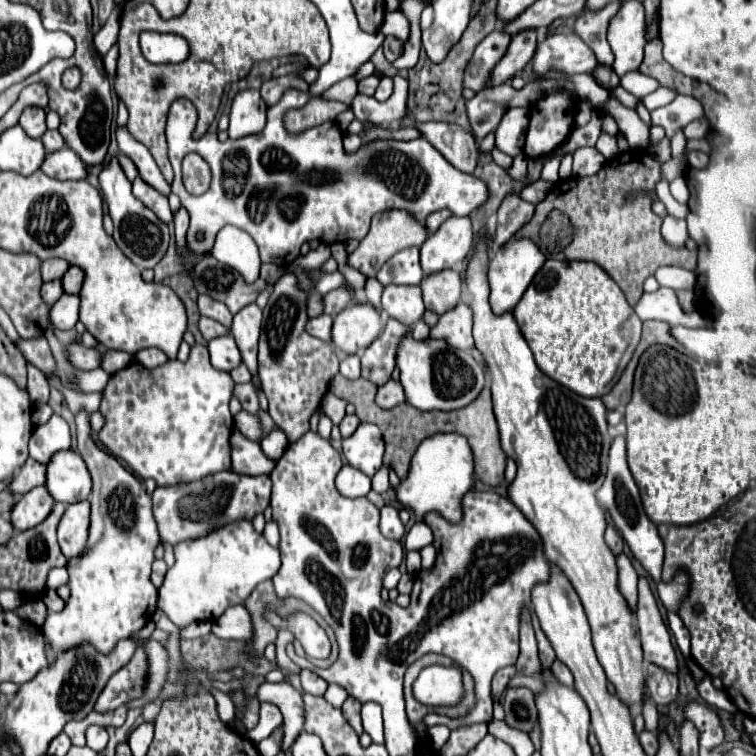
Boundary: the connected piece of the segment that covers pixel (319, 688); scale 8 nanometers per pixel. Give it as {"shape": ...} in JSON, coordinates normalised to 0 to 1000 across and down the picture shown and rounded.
{"shape":[[[403,885],[398,888],[398,906],[401,906],[401,914],[411,917],[411,919],[430,919],[430,914],[435,909],[430,898],[425,898],[417,890],[403,888]]]}

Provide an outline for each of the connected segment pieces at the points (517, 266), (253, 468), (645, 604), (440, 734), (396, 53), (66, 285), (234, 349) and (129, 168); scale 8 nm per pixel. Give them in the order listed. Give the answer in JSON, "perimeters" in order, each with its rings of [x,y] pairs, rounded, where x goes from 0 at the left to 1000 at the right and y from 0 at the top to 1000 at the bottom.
{"perimeters":[[[[676,316],[671,319],[647,345],[647,356],[644,356],[644,366],[647,366],[647,380],[649,380],[649,390],[647,390],[647,403],[652,409],[655,417],[668,417],[668,414],[679,414],[679,409],[684,406],[684,401],[689,398],[694,382],[700,380],[702,369],[708,366],[708,361],[716,356],[716,351],[721,348],[721,337],[716,335],[716,329],[702,321],[702,319],[684,319]]],[[[308,570],[306,583],[306,604],[308,623],[319,628],[358,628],[366,610],[353,604],[343,586],[329,583],[319,570]]],[[[853,763],[845,766],[845,800],[843,800],[843,819],[845,819],[845,845],[851,856],[853,874],[896,893],[898,890],[898,874],[893,856],[888,851],[885,832],[872,811],[869,792],[858,776],[858,769]]],[[[577,959],[567,963],[566,974],[575,992],[583,991],[583,988],[591,983],[594,970],[597,970],[597,967],[594,967],[591,962],[586,962],[586,959]]],[[[512,46],[512,49],[509,49],[509,57],[507,57],[507,65],[509,65],[509,75],[512,75],[515,81],[522,81],[522,78],[528,78],[530,70],[533,70],[533,54],[528,54],[528,52],[520,49],[520,46]]],[[[102,351],[91,353],[91,358],[83,364],[83,382],[86,382],[86,388],[99,388],[102,390],[102,385],[107,385],[110,369],[112,369],[112,361],[107,358],[107,353],[102,353]]],[[[306,443],[287,446],[287,448],[276,451],[274,462],[279,467],[279,480],[290,491],[306,493],[311,485],[316,485],[321,480],[319,464],[316,464],[316,459],[313,459],[313,454],[311,454],[311,448]]],[[[157,202],[157,205],[155,205],[155,210],[157,210],[160,221],[165,224],[165,231],[168,231],[168,237],[171,237],[171,239],[176,239],[176,237],[184,231],[184,226],[181,226],[179,216],[176,216],[176,213],[171,213],[171,208],[168,208],[165,202]]]]}

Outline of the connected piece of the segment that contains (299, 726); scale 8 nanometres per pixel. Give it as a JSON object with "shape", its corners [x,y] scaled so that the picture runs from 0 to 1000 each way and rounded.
{"shape":[[[348,903],[343,909],[343,927],[364,930],[374,943],[374,991],[382,991],[403,959],[403,933],[398,914],[388,911],[382,903]]]}

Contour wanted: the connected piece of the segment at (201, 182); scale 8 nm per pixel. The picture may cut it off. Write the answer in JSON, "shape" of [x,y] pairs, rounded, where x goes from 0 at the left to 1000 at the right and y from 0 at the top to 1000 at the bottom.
{"shape":[[[253,202],[242,210],[242,242],[253,258],[269,258],[276,250],[279,224],[266,205]]]}

